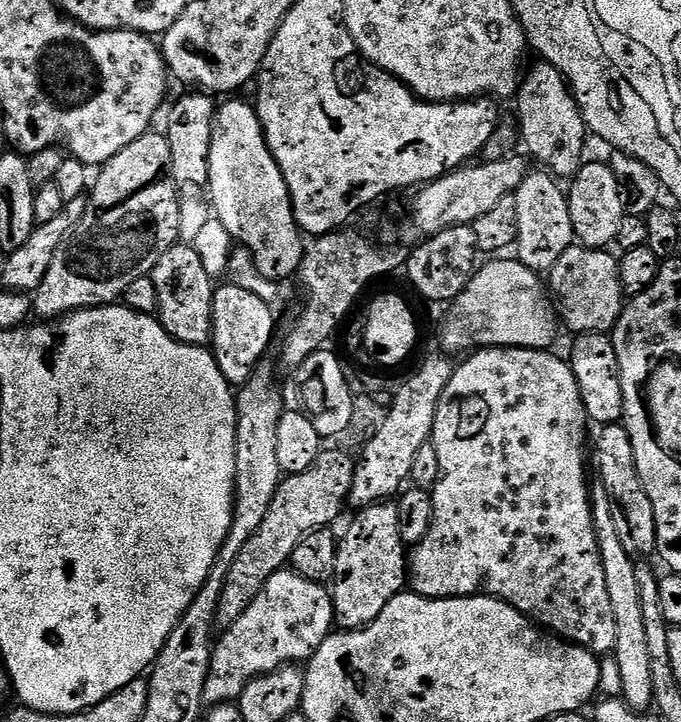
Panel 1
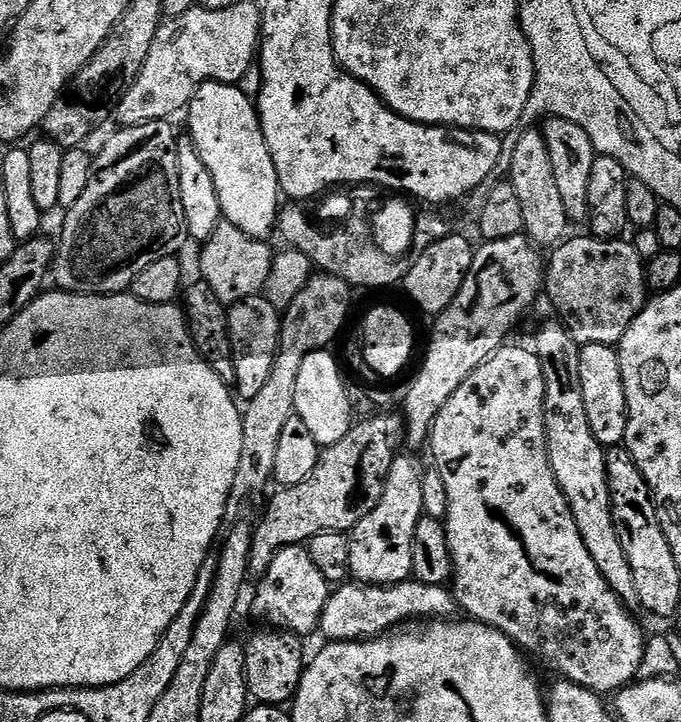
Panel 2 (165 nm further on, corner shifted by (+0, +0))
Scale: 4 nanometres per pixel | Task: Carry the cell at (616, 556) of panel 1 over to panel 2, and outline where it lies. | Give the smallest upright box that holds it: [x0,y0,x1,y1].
[534,322,641,614]

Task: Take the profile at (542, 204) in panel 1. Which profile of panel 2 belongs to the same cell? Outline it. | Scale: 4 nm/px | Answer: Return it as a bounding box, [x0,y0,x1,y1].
[510,131,570,246]

